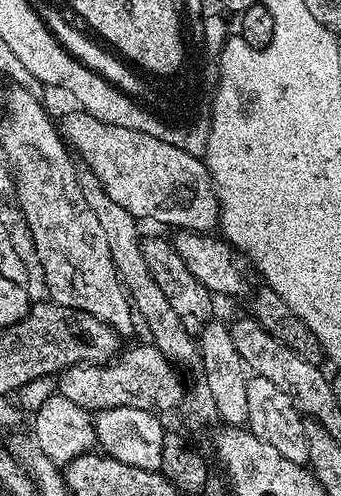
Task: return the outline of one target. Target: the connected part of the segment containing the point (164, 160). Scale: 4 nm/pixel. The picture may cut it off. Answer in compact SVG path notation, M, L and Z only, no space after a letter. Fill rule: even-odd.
M74 109L59 123L59 130L76 158L81 158L87 170L99 177L103 189L107 189L107 197L111 197L115 205L123 205L134 219L154 219L172 229L202 233L212 232L218 226L221 207L217 204L217 192L198 156L189 155L148 133L109 125L80 109Z

